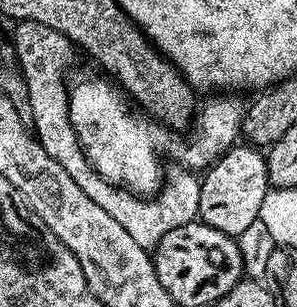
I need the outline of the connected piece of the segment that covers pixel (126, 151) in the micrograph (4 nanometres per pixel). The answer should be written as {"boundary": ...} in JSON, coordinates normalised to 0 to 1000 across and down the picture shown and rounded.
{"boundary":[[[330,244],[279,248],[269,261],[236,264],[226,303],[232,384],[310,550],[374,599],[458,642],[519,642],[552,596],[556,537],[535,524],[535,492],[545,482],[613,544],[694,554],[801,459],[791,453],[808,453],[825,339],[791,313],[714,309],[724,316],[687,352],[680,342],[667,355],[663,401],[653,407],[660,417],[646,436],[630,456],[599,456],[576,433],[586,427],[559,414],[495,384],[465,391],[441,368],[444,342],[414,290],[357,244]]]}

